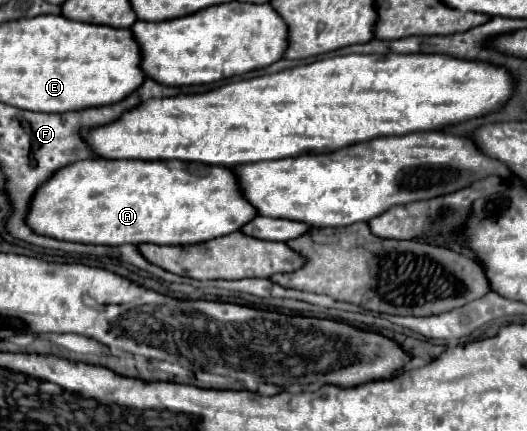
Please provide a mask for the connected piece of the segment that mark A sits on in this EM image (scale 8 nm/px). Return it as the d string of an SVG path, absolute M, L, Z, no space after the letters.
M88 159L72 163L56 171L48 183L42 183L34 203L30 203L30 227L38 235L54 237L72 243L94 243L94 245L194 245L214 237L234 233L256 215L254 207L240 195L238 181L228 167L202 165L202 175L198 165L184 161L106 161Z

